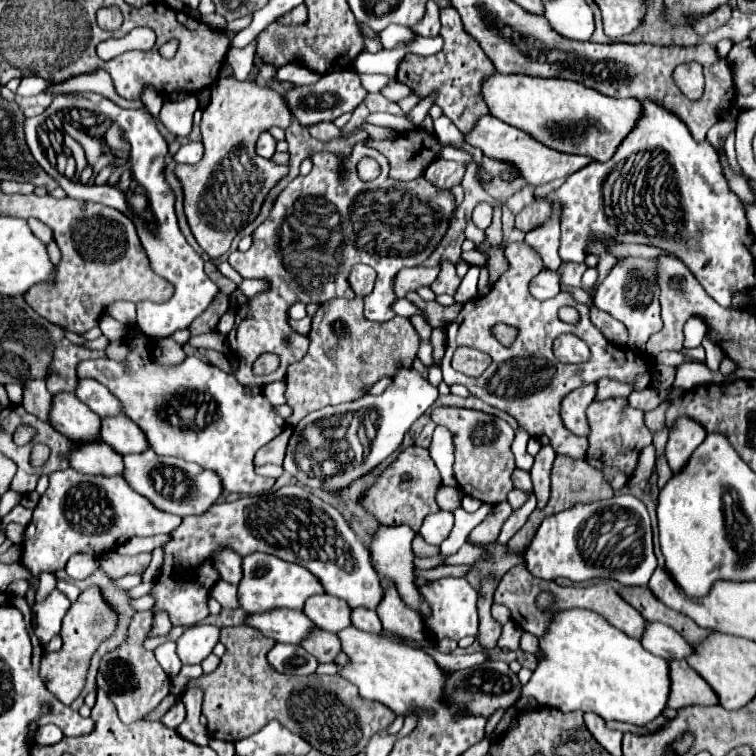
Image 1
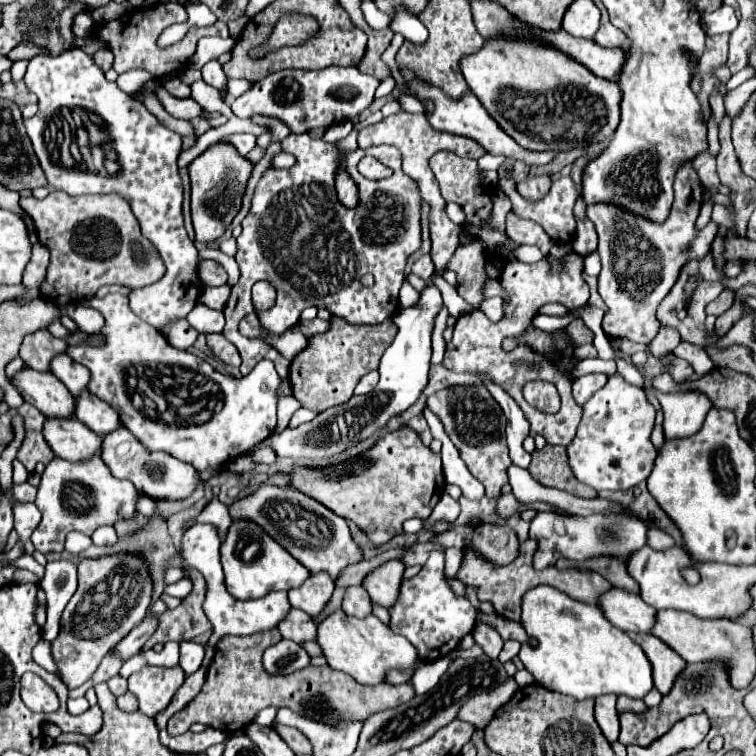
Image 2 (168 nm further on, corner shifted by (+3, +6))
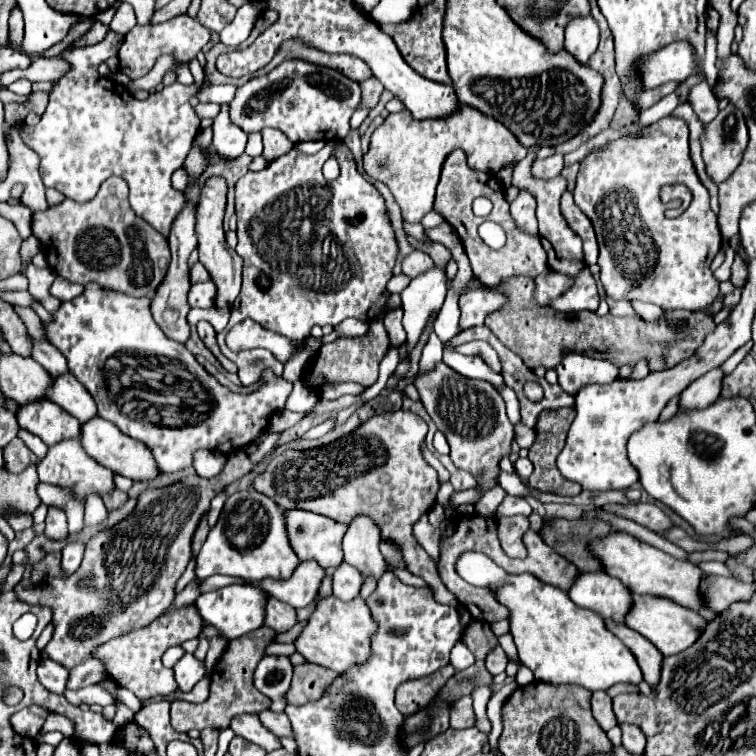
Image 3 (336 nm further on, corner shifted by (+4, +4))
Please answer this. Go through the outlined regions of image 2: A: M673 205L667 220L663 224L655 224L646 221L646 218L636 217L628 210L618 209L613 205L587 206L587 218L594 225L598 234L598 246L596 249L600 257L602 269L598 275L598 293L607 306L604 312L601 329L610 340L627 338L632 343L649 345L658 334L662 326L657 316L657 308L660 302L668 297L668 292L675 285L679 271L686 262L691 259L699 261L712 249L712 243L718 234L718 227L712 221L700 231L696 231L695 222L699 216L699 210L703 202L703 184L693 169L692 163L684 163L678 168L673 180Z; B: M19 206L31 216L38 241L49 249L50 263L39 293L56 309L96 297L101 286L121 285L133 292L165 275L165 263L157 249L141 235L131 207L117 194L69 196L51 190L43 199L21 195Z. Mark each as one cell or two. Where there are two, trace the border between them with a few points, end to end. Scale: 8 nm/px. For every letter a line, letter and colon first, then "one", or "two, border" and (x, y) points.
A: one
B: one

